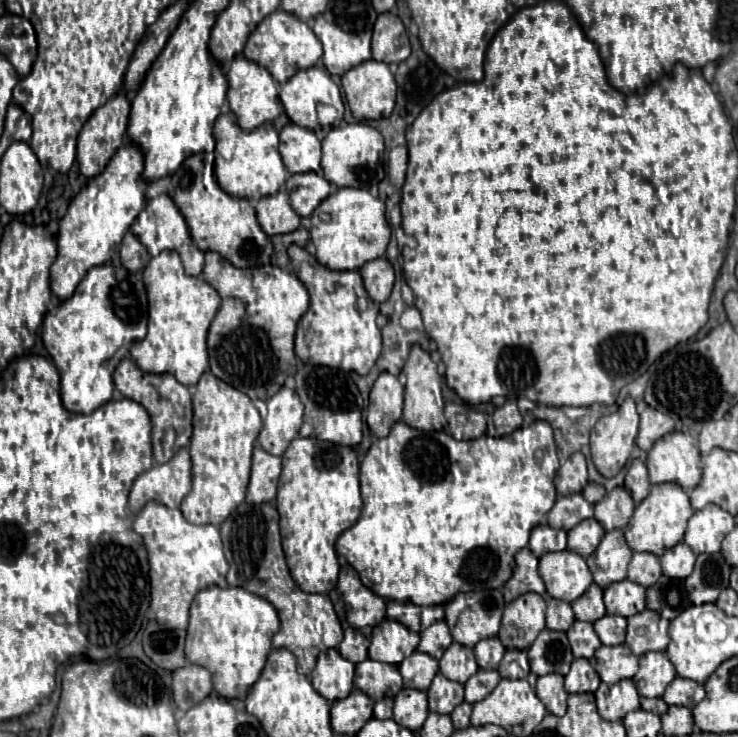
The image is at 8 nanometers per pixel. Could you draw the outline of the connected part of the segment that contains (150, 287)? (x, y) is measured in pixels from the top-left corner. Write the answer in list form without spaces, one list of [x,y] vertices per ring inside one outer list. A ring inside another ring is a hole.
[[[166,250],[158,258],[150,260],[150,264],[144,268],[144,284],[148,292],[148,334],[144,340],[132,344],[130,354],[138,364],[138,368],[142,368],[144,372],[172,374],[180,384],[194,386],[200,380],[200,376],[210,368],[206,336],[222,300],[218,292],[210,288],[210,284],[206,284],[206,280],[184,274],[182,260],[174,250]]]

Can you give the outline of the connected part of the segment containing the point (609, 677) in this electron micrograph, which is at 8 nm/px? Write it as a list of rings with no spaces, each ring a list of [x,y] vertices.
[[[626,644],[600,646],[590,664],[594,664],[594,670],[598,672],[602,682],[616,684],[618,680],[632,678],[636,674],[638,656],[634,656]]]

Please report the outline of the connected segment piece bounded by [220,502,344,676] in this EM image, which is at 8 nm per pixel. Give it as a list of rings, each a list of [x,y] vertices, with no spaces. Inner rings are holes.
[[[244,502],[224,520],[220,532],[224,542],[224,554],[230,566],[230,572],[226,576],[228,586],[246,588],[248,592],[266,598],[278,610],[280,630],[274,636],[272,644],[276,648],[288,648],[290,652],[294,652],[294,656],[298,658],[298,672],[310,676],[310,672],[316,666],[318,654],[328,648],[336,648],[342,642],[344,632],[330,598],[318,594],[306,594],[292,580],[280,546],[276,504]]]

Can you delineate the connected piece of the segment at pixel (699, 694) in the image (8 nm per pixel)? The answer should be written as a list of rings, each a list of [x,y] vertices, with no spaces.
[[[674,678],[666,692],[664,692],[664,700],[666,704],[676,704],[676,706],[686,706],[686,708],[694,708],[698,702],[702,702],[706,696],[704,686],[694,682],[694,680],[686,680],[686,678]]]

